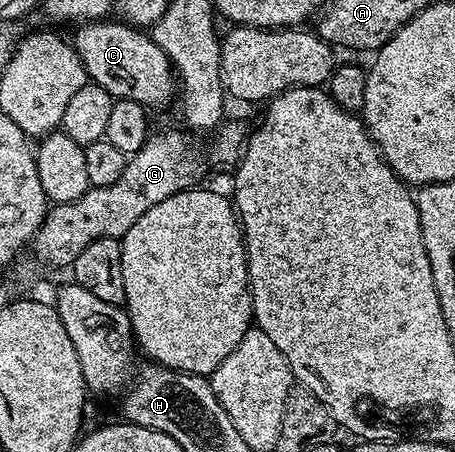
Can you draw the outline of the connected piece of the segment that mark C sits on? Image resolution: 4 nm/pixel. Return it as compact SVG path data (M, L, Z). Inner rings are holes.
M90 20L72 37L74 50L86 69L91 83L104 88L116 100L130 98L141 106L162 106L176 94L176 75L168 56L154 43L153 37L125 21Z

